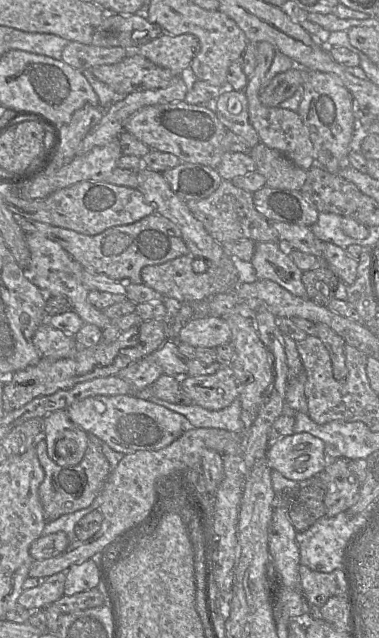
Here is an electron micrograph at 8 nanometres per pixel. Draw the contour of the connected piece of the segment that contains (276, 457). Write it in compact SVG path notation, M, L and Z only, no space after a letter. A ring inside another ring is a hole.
M307 432L272 441L266 453L268 465L297 482L308 480L328 466L324 442Z

